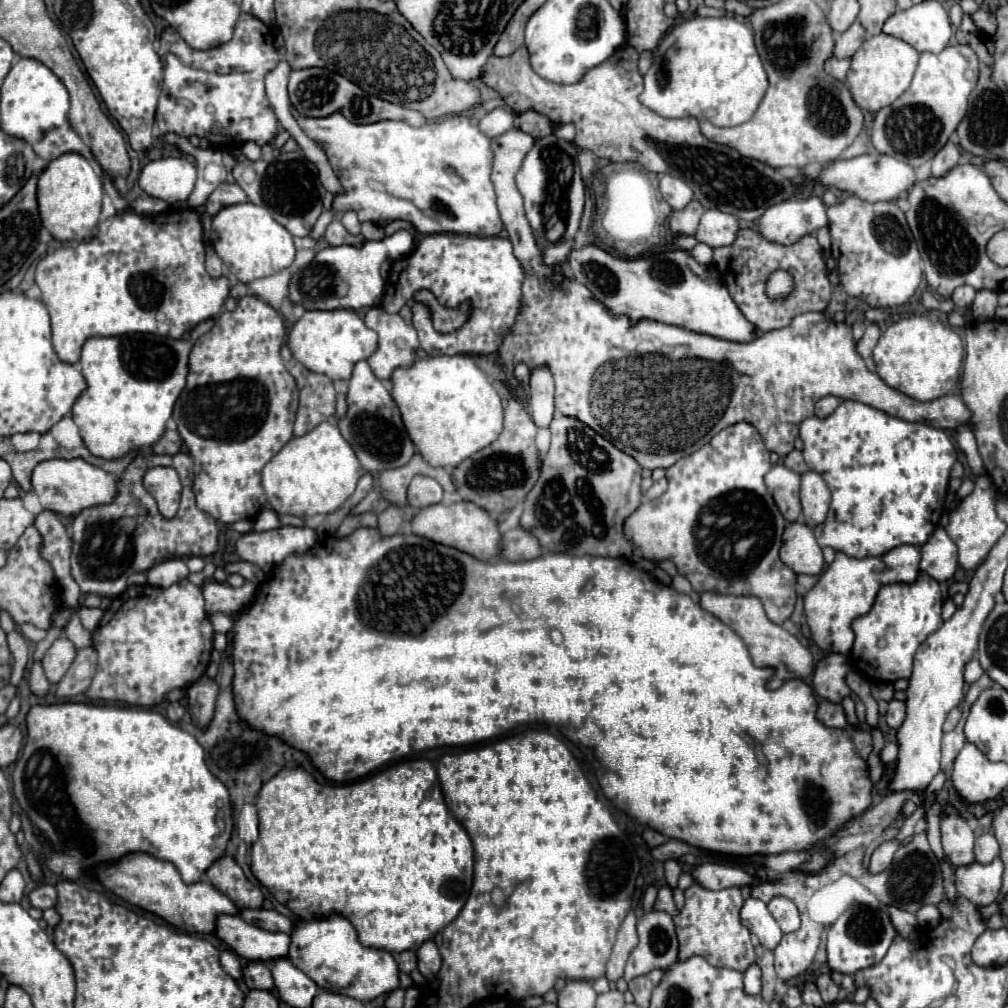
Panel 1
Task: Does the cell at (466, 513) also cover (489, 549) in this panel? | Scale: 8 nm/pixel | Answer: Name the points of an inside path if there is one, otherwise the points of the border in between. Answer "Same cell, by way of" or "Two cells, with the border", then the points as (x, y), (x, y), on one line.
Same cell, by way of (474, 533)

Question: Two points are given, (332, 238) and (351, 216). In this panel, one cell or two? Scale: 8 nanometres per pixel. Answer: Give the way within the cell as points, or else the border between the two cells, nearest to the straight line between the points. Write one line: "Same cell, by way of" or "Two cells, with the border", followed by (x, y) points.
Two cells, with the border (337, 217), (338, 220), (343, 224), (343, 227), (345, 227), (345, 229), (347, 229), (347, 231), (349, 231), (351, 235), (361, 234)

